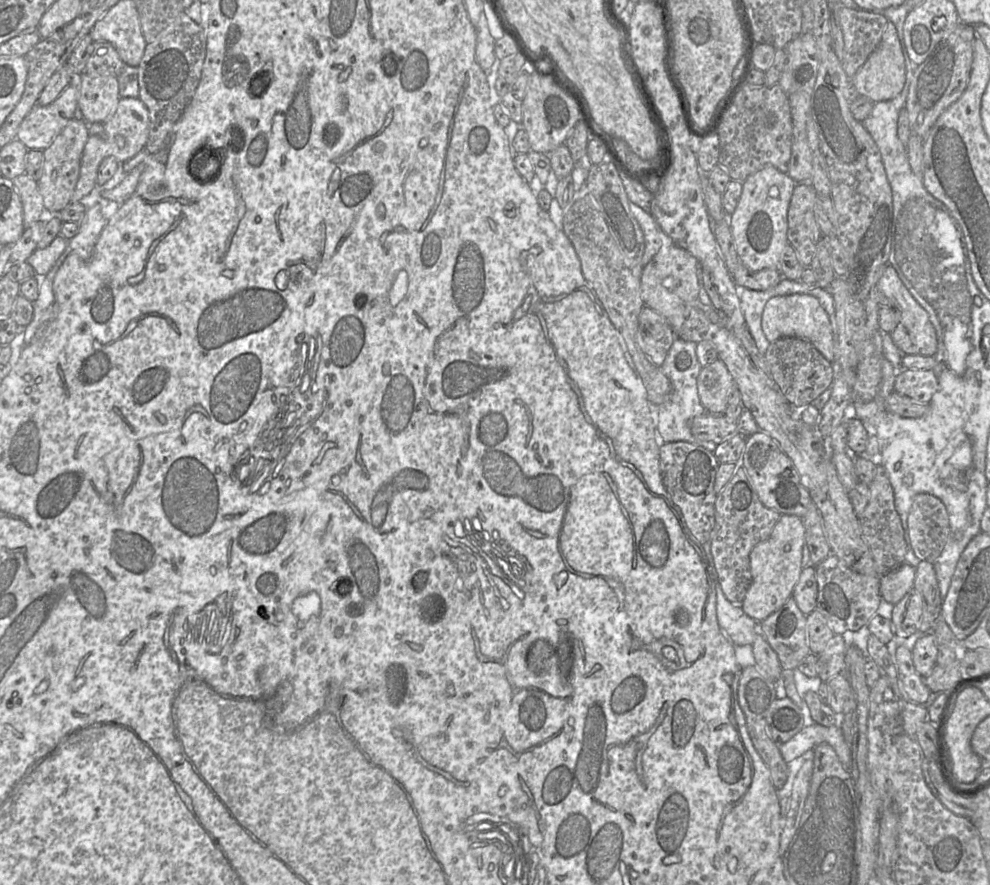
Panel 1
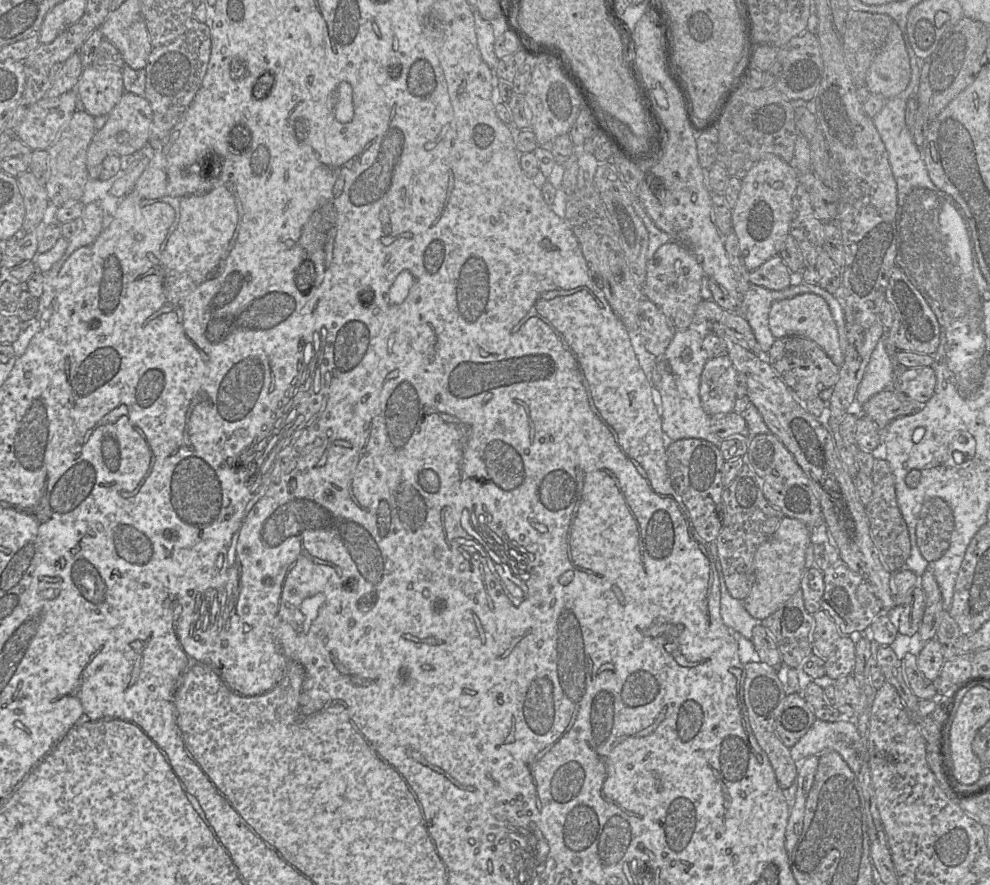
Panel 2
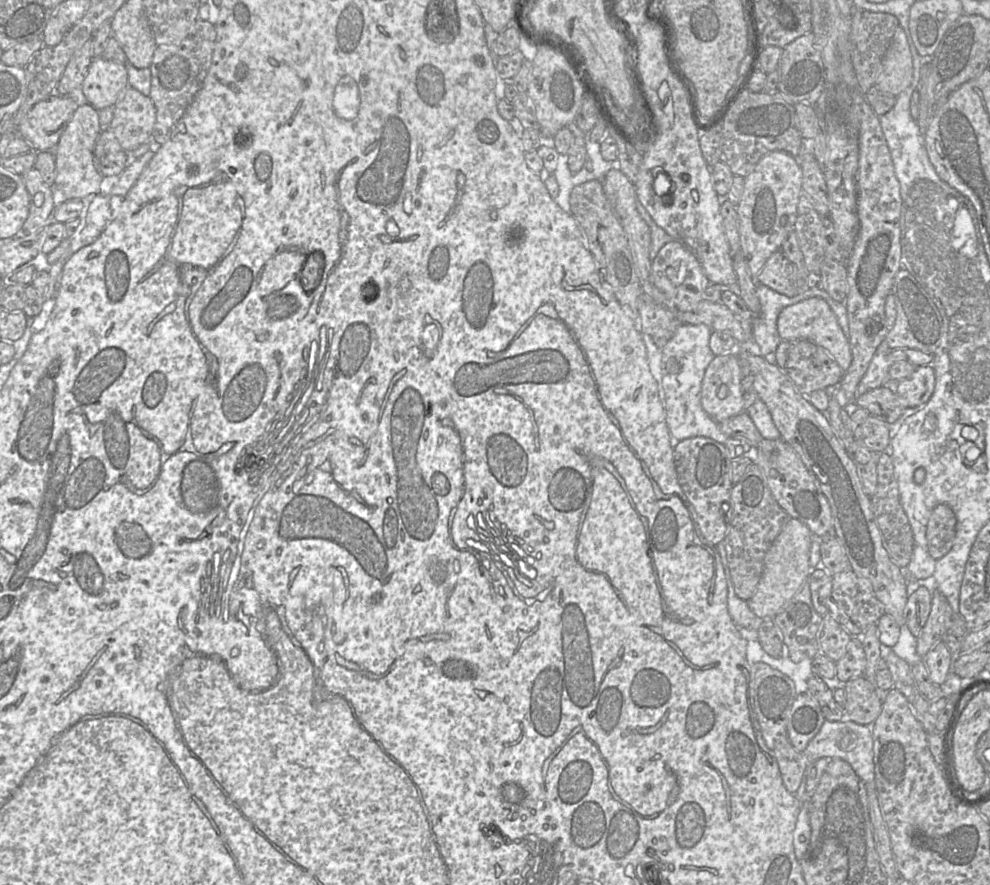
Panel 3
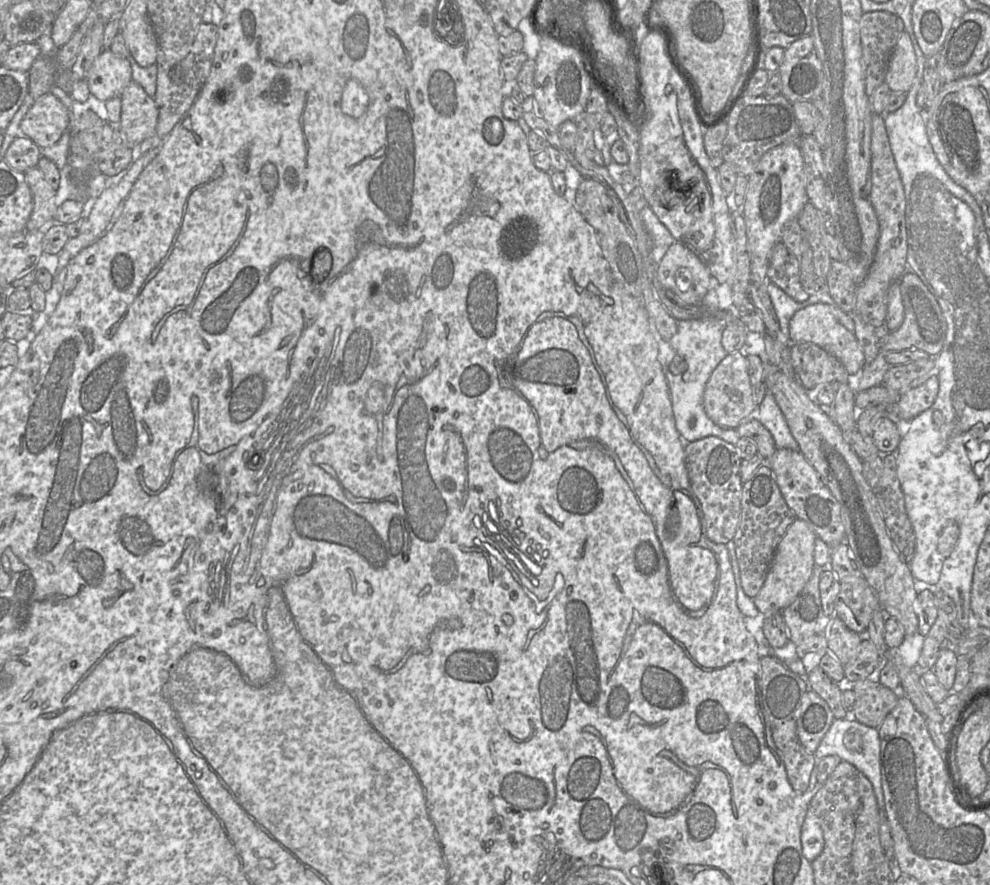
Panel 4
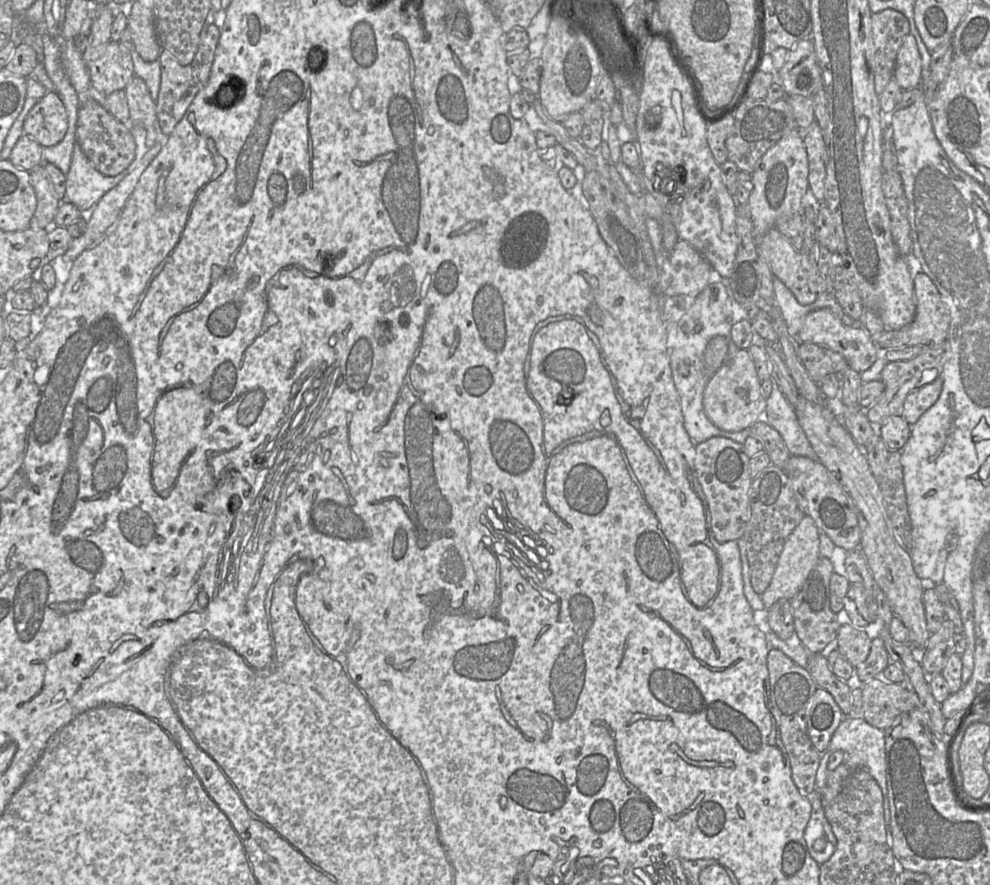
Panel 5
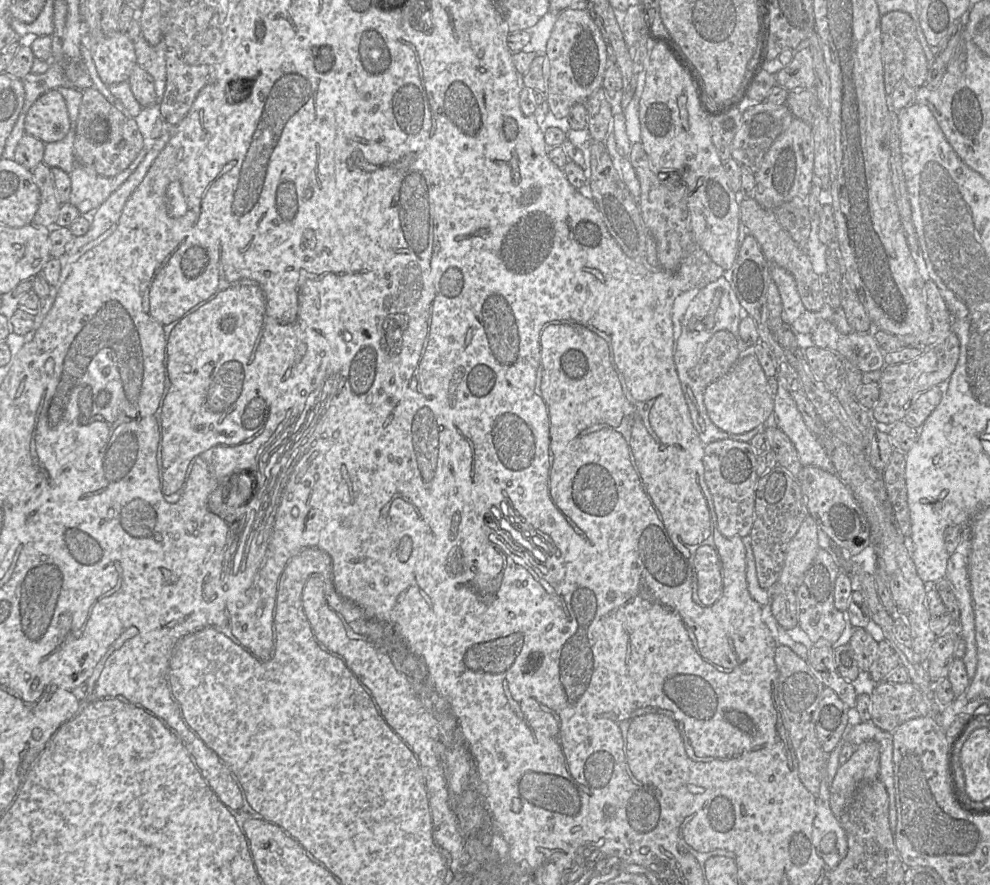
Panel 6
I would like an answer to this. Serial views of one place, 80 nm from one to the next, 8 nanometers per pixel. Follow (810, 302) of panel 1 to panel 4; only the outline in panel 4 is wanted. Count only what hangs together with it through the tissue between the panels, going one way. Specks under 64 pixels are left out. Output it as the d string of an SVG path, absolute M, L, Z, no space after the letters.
M814 303L796 311L789 321L789 337L793 343L809 342L823 348L843 364L849 375L859 375L866 365L863 350L854 332L840 323L828 304Z

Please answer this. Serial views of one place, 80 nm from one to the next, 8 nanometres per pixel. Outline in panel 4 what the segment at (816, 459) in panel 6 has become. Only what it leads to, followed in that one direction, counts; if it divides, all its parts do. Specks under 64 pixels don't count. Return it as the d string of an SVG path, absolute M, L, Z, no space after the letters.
M767 393L762 402L752 413L751 418L760 421L771 433L777 449L798 450L798 443L793 437L787 421L771 393Z

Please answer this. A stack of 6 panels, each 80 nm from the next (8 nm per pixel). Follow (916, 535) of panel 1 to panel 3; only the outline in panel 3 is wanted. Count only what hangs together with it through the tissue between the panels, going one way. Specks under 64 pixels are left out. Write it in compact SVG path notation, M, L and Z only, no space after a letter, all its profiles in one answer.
M945 504L937 505L928 520L926 538L929 554L939 560L952 548L956 536L957 520L952 509Z

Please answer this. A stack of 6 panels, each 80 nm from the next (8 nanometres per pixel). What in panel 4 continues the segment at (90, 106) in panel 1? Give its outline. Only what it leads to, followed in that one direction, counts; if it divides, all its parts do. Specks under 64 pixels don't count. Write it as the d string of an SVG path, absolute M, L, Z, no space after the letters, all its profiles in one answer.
M104 49L94 60L86 80L90 94L106 102L120 96L132 81L131 65L125 57Z

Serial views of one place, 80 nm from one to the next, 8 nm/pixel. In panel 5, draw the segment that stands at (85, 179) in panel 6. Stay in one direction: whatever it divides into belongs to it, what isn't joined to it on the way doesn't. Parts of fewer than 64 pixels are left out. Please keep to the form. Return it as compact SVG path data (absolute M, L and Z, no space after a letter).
M76 142L70 169L66 175L63 201L73 203L80 211L93 209L102 196L131 173L139 162L134 160L116 176L106 176L95 169Z

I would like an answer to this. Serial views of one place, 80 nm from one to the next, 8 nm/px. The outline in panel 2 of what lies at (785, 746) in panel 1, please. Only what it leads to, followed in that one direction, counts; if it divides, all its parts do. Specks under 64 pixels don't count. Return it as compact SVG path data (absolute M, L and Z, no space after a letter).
M845 718L836 722L816 719L809 731L790 748L794 761L828 751L840 754L855 774L868 762L867 739L861 737L853 720Z

